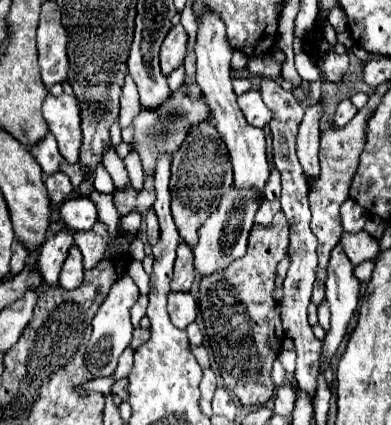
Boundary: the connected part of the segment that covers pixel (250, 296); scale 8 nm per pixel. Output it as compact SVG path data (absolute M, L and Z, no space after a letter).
M282 212L274 214L270 226L254 224L246 256L200 280L200 312L220 376L242 406L264 406L274 396L270 380L272 364L284 342L280 308L272 298L276 266L286 256L288 222Z

